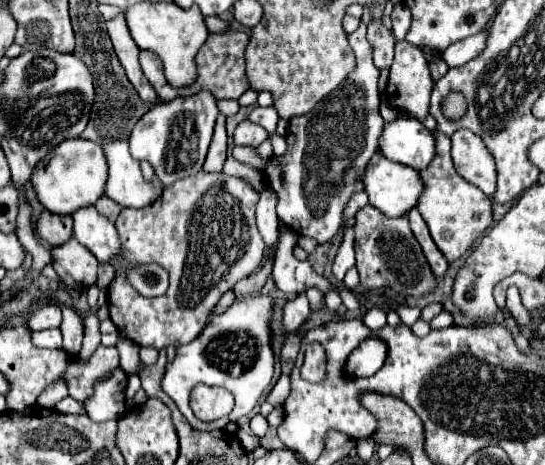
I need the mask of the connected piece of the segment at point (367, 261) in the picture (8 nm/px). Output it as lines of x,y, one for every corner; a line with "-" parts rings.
365,206
355,214
355,254
357,270
361,276
361,286
365,290
391,288
403,296
423,296
435,286
433,272
421,252
419,242
415,240
407,216
387,218
373,206

